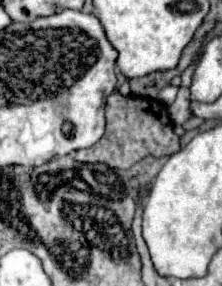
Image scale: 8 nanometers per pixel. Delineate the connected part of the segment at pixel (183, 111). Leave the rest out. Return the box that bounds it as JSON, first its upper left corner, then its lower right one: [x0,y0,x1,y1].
[168,87,192,125]

